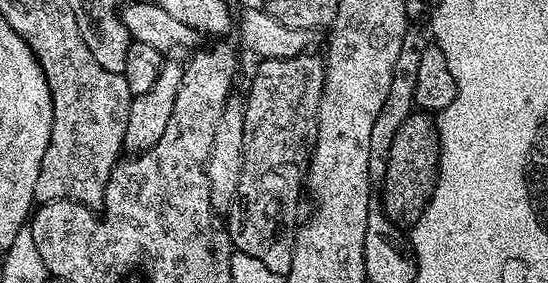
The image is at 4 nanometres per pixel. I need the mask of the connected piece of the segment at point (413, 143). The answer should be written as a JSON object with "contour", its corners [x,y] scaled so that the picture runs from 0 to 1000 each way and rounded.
{"contour":[[[768,389],[755,392],[752,410],[739,420],[735,445],[728,445],[710,534],[699,640],[703,661],[699,742],[714,770],[714,784],[750,799],[768,767],[797,654],[797,590],[803,569],[805,505],[797,495],[792,413]]]}

